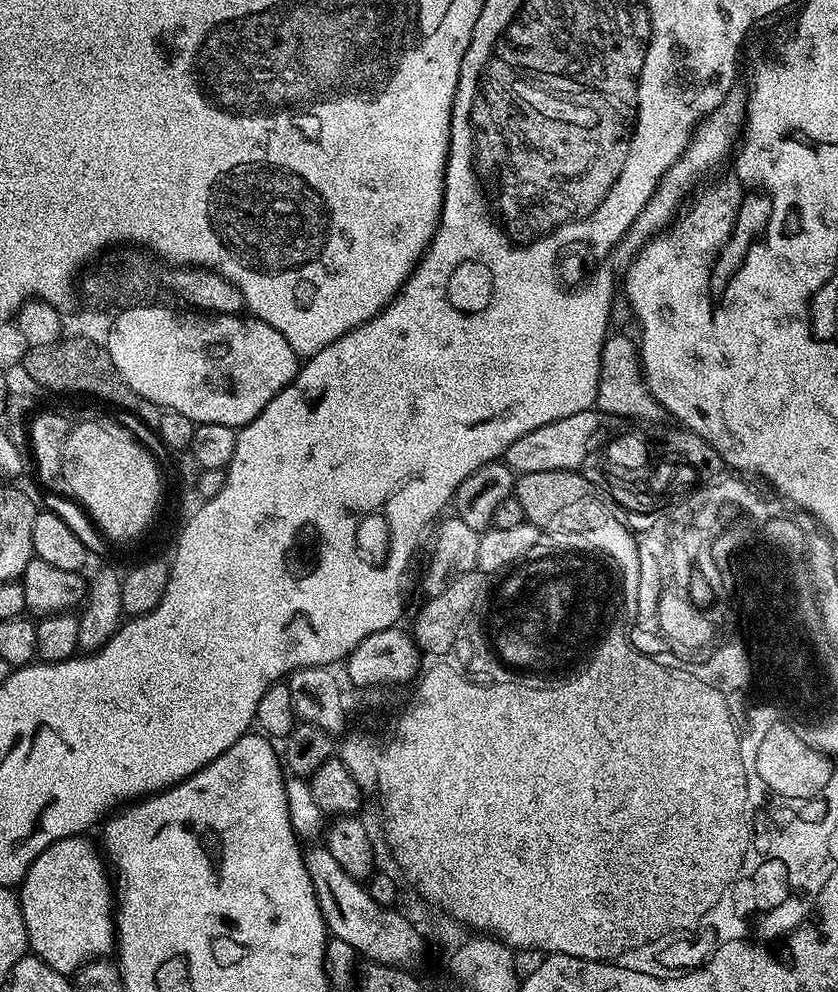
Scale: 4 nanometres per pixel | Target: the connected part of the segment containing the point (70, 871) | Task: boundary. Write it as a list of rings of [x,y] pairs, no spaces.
[[[83,835],[67,836],[46,846],[46,850],[34,858],[30,870],[26,870],[23,880],[18,884],[20,909],[26,922],[31,955],[46,962],[46,966],[65,974],[75,974],[84,965],[107,957],[107,952],[113,951],[116,942],[114,884],[101,849],[84,839],[88,838]]]

